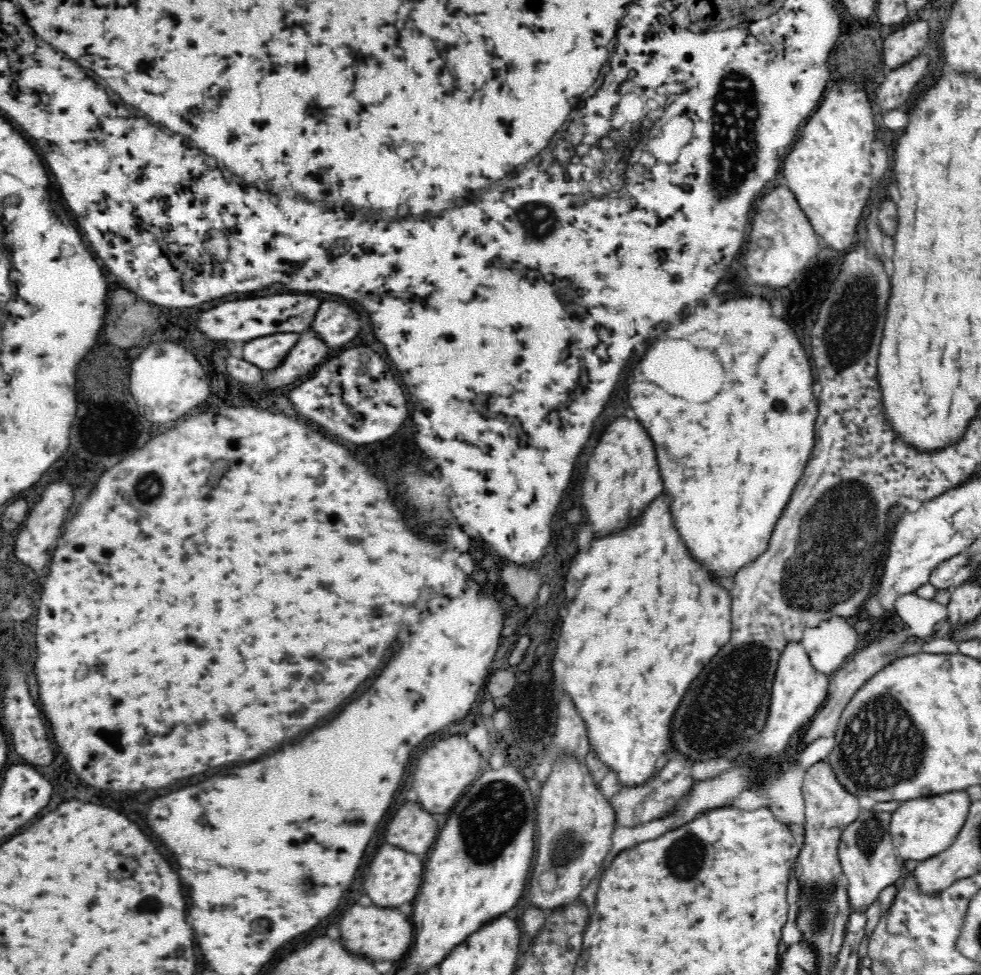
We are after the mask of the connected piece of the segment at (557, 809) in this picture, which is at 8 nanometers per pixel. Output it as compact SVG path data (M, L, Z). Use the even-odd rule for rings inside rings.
M574 756L554 757L551 763L551 771L547 780L541 786L539 801L536 802L536 824L538 824L538 848L528 888L528 900L532 906L537 906L546 912L566 906L579 899L579 894L594 879L607 854L612 850L613 834L617 829L616 813L612 803L599 790L598 783L594 782L592 773L588 770L584 760L576 760ZM544 872L552 872L556 876L554 890L544 890L540 884L540 876Z

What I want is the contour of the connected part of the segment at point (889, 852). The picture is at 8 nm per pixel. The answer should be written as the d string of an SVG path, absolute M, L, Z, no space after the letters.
M860 808L858 818L844 827L838 852L852 910L867 909L879 898L881 889L897 884L904 872L896 863L898 854L889 827L891 814L892 812L876 811L873 808Z

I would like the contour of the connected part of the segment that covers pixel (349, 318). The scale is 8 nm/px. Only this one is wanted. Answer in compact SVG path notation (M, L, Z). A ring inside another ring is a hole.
M322 302L307 330L314 331L326 347L338 348L360 332L360 314L340 302Z

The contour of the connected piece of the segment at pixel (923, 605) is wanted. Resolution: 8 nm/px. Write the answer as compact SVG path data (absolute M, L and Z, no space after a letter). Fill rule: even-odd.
M914 593L899 596L894 601L893 612L908 626L895 633L894 641L904 643L910 638L926 639L934 635L934 626L946 620L946 605L922 599Z

